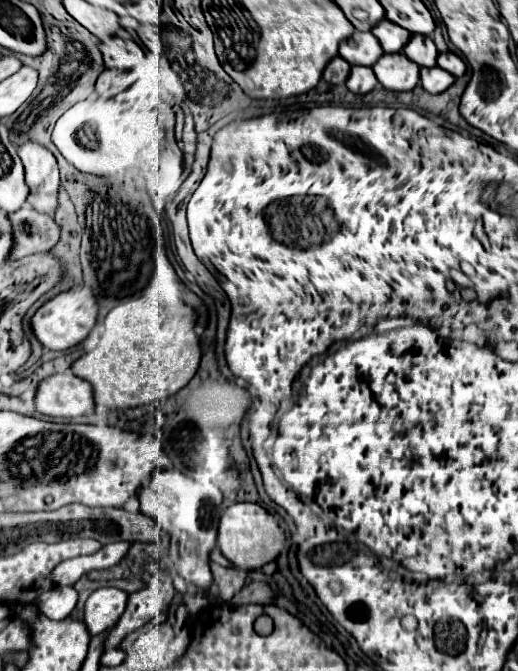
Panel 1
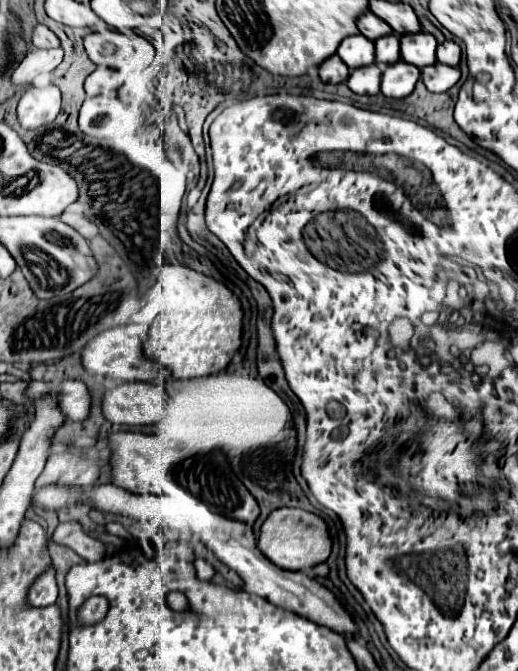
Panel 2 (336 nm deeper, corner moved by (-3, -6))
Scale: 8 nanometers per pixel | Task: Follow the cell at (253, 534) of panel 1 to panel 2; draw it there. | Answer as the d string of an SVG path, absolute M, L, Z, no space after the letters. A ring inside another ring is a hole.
M282 507L268 515L264 521L260 535L258 535L260 551L278 567L288 571L304 571L318 563L324 563L332 553L332 539L328 533L328 525L322 517L304 511L304 509L290 509Z

